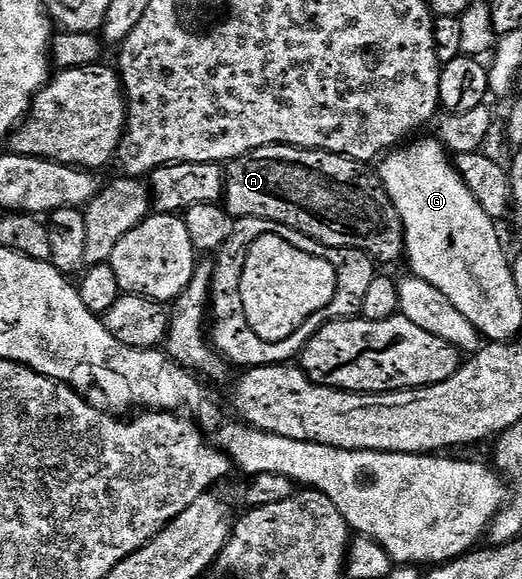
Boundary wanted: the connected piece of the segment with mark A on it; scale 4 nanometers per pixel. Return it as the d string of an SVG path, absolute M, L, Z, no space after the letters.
M270 144L225 165L224 208L231 217L264 218L308 235L324 247L364 251L371 261L390 264L404 256L402 220L382 181L365 163L331 152Z

